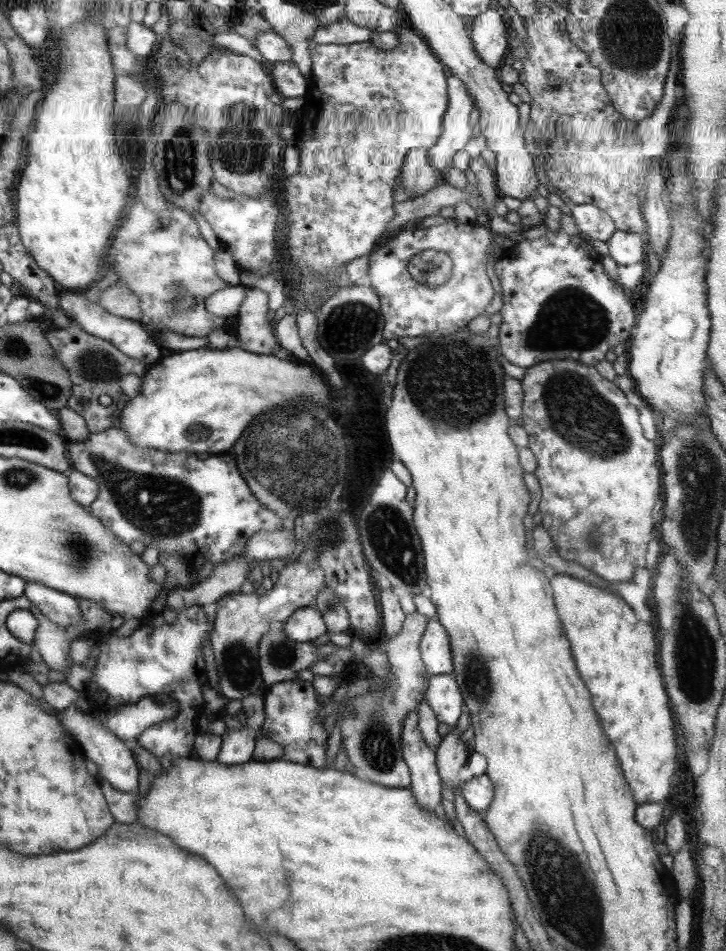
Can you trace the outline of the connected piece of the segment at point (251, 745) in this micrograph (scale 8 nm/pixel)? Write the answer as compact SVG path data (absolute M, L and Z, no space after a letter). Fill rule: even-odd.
M248 725L241 728L229 729L222 736L222 744L219 755L216 758L220 764L237 765L253 760L253 752L255 751L255 744L259 738L258 731L255 731Z

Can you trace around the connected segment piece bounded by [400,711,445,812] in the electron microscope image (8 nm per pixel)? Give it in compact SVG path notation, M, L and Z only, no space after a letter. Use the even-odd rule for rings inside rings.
M414 711L401 722L402 756L411 772L409 789L413 792L418 806L426 812L434 812L445 794L444 785L438 772L435 751L422 738L418 718Z

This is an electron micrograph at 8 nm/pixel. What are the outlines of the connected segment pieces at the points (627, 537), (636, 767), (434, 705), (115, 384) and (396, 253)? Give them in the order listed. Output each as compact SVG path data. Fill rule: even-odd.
M552 359L525 368L520 384L523 388L521 418L522 426L528 433L527 448L536 457L538 463L533 473L542 491L541 503L539 504L539 511L542 514L541 524L550 533L558 552L566 560L578 562L584 568L588 568L590 572L594 572L600 578L610 582L621 583L632 580L636 568L646 566L644 556L646 556L646 550L648 550L648 543L653 538L650 534L657 531L657 526L652 522L652 512L656 512L659 502L662 501L661 464L659 462L658 443L648 441L644 437L640 421L638 421L638 408L626 398L626 395L618 388L616 383L600 376L595 366L593 367L577 360Z
M558 574L551 585L576 666L592 694L592 704L598 710L596 716L616 748L634 800L638 804L663 804L670 792L670 779L677 770L678 748L674 737L676 724L656 660L654 628L650 623L638 622L632 608L616 591Z
M452 674L430 675L427 679L425 699L438 721L449 727L457 726L464 700Z
M74 321L68 328L46 328L46 340L55 350L57 359L67 368L72 381L73 393L68 399L67 407L86 421L86 426L92 434L118 424L119 419L114 422L112 416L116 416L118 410L128 402L126 393L120 388L120 379L129 374L142 377L146 374L148 365L137 358L126 356L111 342L88 334ZM104 394L112 398L109 406L100 404L100 396ZM85 402L89 402L88 410L83 405Z
M447 220L441 226L432 226L422 231L406 229L376 247L369 255L369 274L365 284L374 287L378 293L381 313L385 319L383 338L389 342L392 339L406 341L409 336L416 338L434 332L452 334L457 328L467 326L476 316L484 313L495 295L486 273L486 265L496 245L494 238L495 234L489 226L459 224Z

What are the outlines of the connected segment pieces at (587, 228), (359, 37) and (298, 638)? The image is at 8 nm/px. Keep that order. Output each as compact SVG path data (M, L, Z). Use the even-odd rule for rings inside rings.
M592 204L572 205L570 209L580 234L589 240L608 243L608 240L616 232L611 216Z
M344 18L328 26L318 28L312 36L312 42L318 44L348 45L371 40L371 32L368 27L358 26Z
M312 606L295 610L281 626L288 639L296 643L314 642L318 636L328 632L322 615Z

